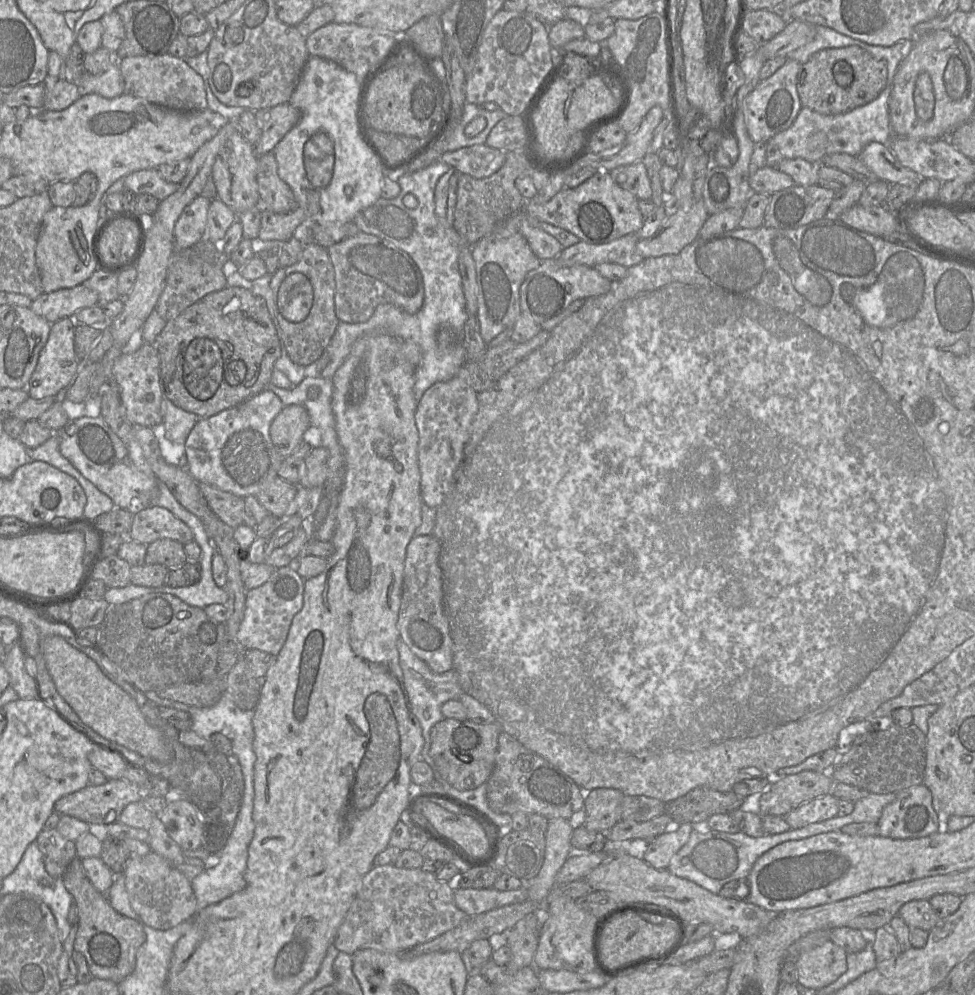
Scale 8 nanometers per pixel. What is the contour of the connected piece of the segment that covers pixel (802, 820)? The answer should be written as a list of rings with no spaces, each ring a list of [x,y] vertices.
[[[827,794],[810,800],[782,816],[791,829],[800,829],[809,824],[834,818],[838,814],[838,799]]]

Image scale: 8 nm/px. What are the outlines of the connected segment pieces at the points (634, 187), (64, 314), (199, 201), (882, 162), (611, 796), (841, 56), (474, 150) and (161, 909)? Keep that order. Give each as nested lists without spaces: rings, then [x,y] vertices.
[[[644,162],[619,166],[611,170],[610,175],[621,188],[632,193],[638,200],[650,200],[652,189]]]
[[[80,284],[73,288],[42,293],[32,300],[30,309],[50,324],[63,318],[73,318],[81,309],[98,305],[97,294]]]
[[[198,196],[184,208],[174,226],[175,249],[188,249],[205,238],[210,203],[208,198]]]
[[[869,143],[857,156],[880,181],[889,184],[921,182],[923,178],[913,170],[904,167],[895,157],[888,144]]]
[[[596,788],[585,793],[586,818],[583,826],[589,831],[607,833],[621,818],[624,794],[613,788]]]
[[[858,46],[822,49],[801,64],[796,88],[802,104],[825,115],[849,112],[875,100],[887,84],[887,64]]]
[[[478,144],[446,152],[441,156],[440,161],[462,174],[483,179],[497,172],[503,166],[505,157],[504,151]]]
[[[150,851],[146,855],[130,855],[123,871],[125,885],[133,910],[143,922],[156,930],[168,930],[192,919],[197,911],[191,882],[174,864]]]

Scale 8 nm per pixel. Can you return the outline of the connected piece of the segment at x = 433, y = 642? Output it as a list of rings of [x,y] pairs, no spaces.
[[[432,535],[414,536],[406,549],[401,606],[398,616],[399,638],[432,671],[452,669],[453,641],[444,611],[442,570],[439,565],[441,545]]]

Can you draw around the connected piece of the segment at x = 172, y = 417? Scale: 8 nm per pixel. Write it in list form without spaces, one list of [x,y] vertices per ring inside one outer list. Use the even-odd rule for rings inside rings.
[[[164,398],[162,400],[162,416],[164,426],[164,437],[171,443],[184,444],[188,435],[190,434],[192,428],[198,421],[198,417],[192,413],[186,412],[178,407],[176,407],[168,399]]]

